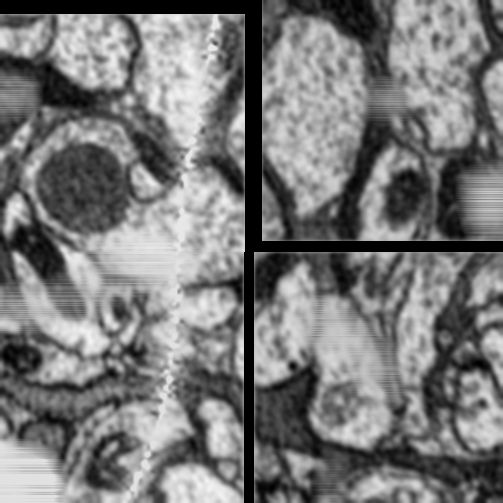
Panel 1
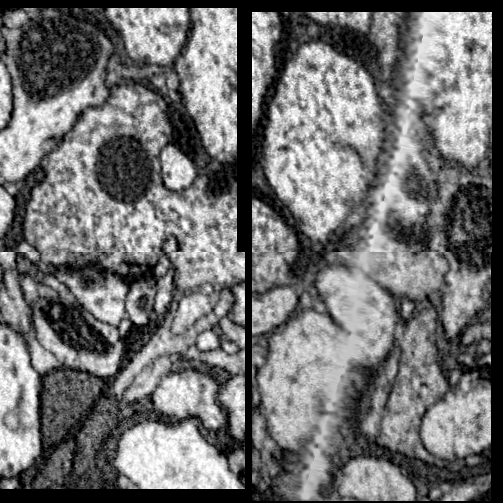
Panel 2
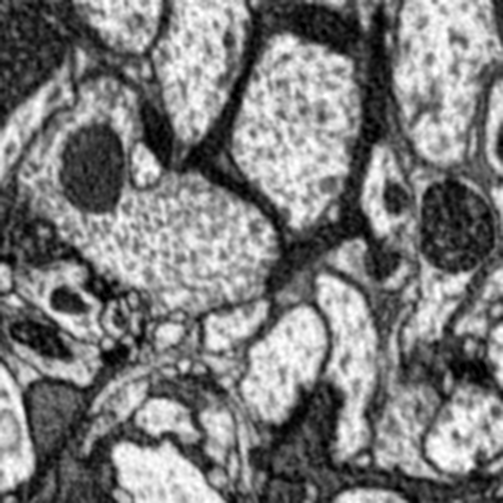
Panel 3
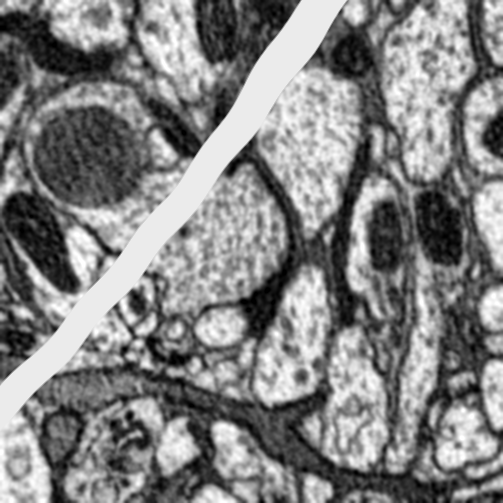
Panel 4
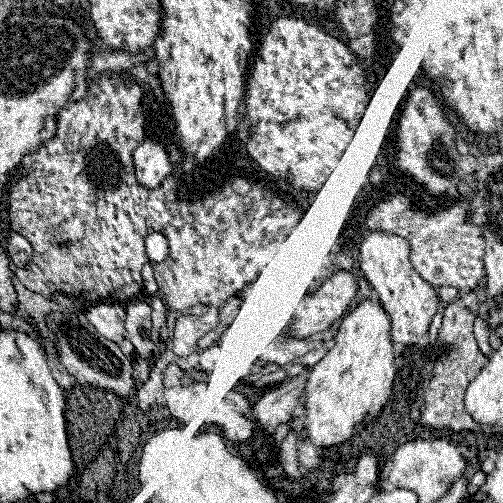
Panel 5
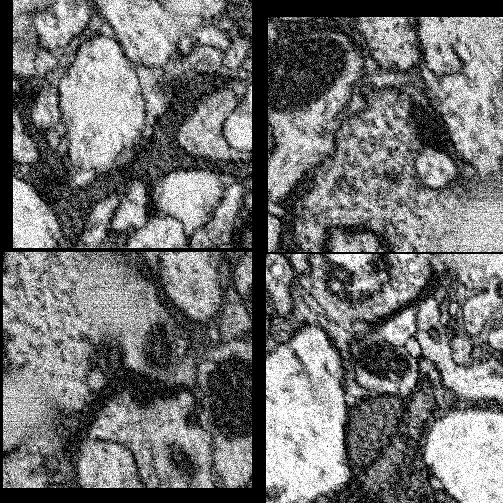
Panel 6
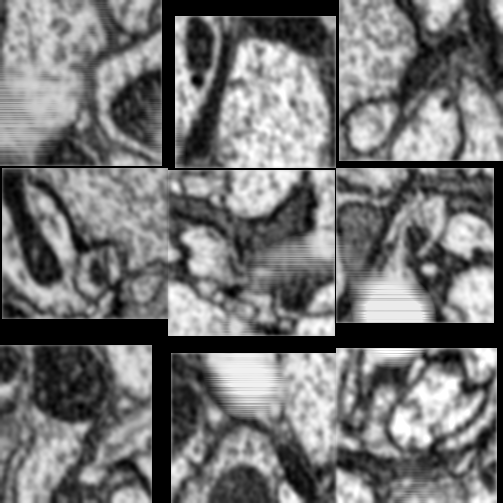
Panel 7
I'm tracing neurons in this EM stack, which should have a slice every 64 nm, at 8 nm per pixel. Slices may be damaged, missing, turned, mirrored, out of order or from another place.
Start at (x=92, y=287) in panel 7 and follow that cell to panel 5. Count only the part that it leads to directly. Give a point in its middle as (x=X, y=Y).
(x=138, y=316)

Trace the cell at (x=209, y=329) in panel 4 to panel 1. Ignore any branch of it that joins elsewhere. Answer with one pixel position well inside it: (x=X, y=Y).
(x=211, y=306)

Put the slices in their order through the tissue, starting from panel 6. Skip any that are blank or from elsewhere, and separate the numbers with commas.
6, 5, 2, 3, 7, 1, 4

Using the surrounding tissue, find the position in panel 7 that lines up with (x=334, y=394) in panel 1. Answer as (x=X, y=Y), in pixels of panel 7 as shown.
(x=316, y=213)

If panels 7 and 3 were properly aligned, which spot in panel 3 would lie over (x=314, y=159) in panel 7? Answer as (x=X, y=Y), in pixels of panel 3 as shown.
(x=336, y=165)

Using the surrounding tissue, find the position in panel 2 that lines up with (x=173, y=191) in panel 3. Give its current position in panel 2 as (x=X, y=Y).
(x=208, y=192)

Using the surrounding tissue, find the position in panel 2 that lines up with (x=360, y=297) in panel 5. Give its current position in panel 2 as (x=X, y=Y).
(x=306, y=312)

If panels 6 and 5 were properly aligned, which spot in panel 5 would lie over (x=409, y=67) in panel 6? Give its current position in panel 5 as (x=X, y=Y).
(x=146, y=49)

